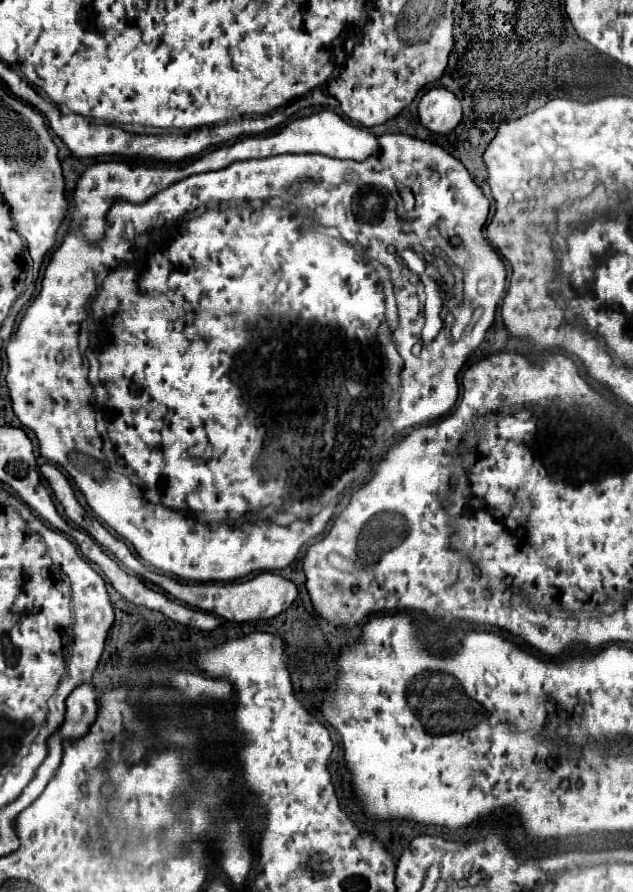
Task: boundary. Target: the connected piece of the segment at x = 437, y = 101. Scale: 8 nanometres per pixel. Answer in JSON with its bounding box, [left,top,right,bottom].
[419,87,463,135]

